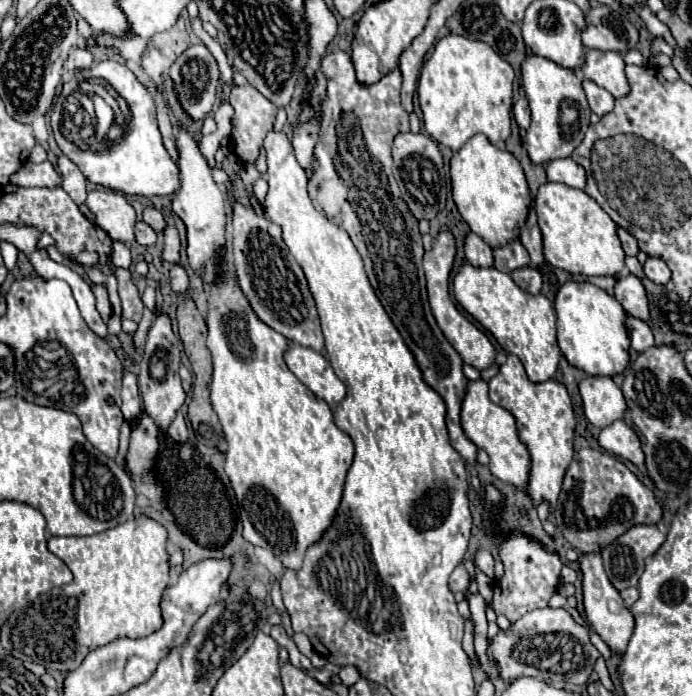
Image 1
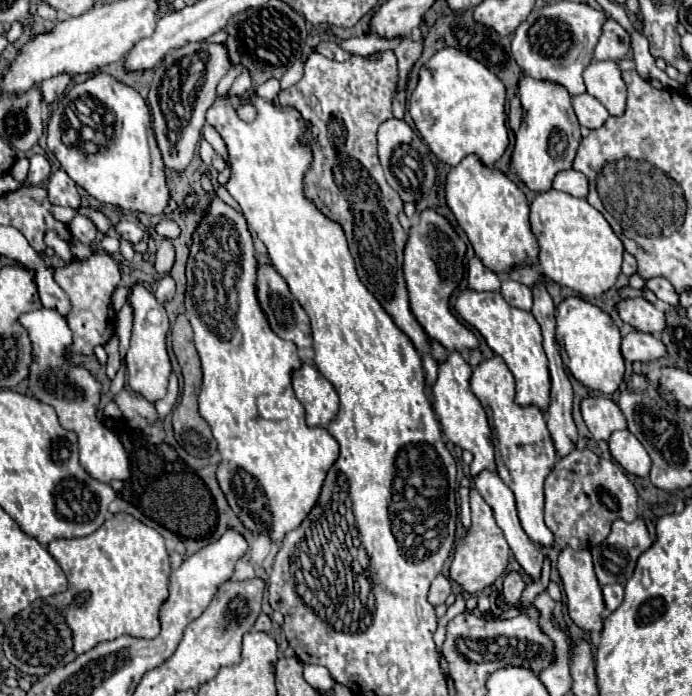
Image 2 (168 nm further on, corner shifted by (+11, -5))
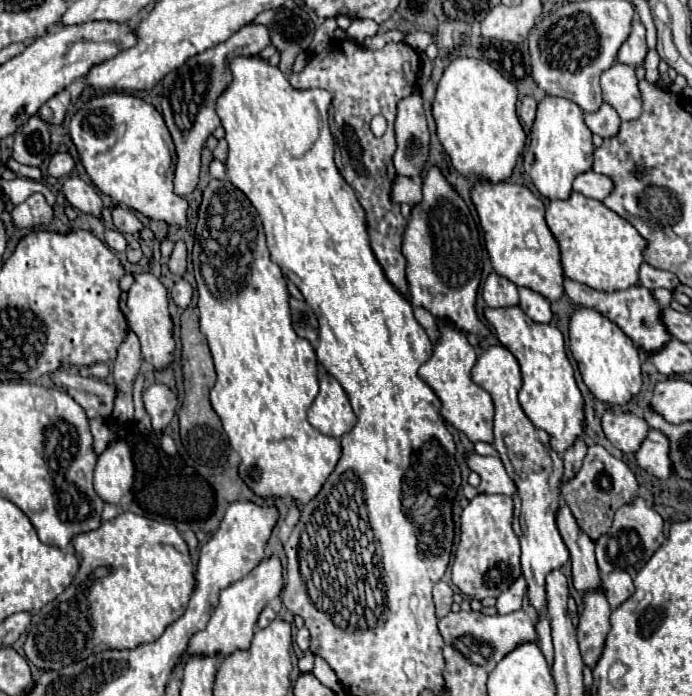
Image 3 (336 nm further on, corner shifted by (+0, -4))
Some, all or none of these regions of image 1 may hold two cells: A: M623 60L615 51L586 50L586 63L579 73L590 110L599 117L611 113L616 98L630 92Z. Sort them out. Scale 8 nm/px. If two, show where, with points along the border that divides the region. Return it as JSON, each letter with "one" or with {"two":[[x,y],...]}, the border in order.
{"A":{"two":[[581,77],[588,78],[616,97]]}}

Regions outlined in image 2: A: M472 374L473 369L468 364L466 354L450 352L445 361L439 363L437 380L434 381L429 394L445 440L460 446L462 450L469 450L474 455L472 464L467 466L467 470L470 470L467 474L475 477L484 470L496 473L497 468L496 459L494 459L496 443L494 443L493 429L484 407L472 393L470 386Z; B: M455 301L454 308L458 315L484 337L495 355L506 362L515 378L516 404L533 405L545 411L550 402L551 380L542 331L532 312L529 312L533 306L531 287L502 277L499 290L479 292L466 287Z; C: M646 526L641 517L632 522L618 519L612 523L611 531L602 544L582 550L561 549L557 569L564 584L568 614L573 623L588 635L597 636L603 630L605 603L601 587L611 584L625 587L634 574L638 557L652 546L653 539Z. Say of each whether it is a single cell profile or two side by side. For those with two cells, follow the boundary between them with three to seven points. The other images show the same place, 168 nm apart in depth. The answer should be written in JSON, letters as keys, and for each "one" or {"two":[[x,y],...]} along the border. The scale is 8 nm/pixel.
{"A":"one","B":{"two":[[499,290],[501,295],[510,304],[528,311]]},"C":{"two":[[589,549],[595,577],[601,586]]}}

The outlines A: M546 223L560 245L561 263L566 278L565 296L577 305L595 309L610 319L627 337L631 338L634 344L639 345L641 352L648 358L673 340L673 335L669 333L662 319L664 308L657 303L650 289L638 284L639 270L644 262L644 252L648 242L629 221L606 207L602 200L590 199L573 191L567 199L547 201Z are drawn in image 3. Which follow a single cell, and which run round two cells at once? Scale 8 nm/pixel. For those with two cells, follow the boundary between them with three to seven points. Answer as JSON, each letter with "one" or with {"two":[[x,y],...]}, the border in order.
{"A":{"two":[[566,279],[571,278],[603,291],[624,289],[637,284]]}}

